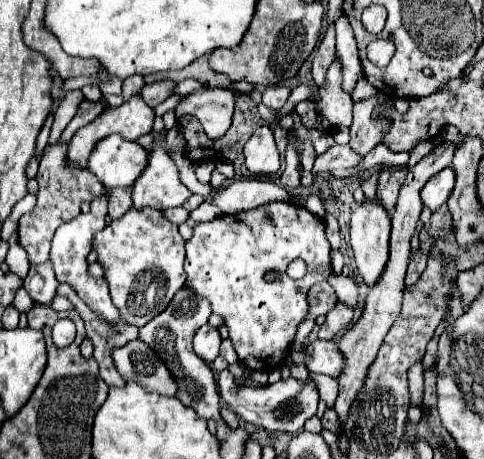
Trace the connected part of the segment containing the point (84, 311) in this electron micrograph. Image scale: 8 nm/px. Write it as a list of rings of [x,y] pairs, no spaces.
[[[59,284],[57,288],[57,296],[65,296],[71,300],[73,308],[79,312],[79,316],[85,322],[87,328],[87,338],[93,342],[95,346],[95,360],[99,364],[99,372],[101,378],[109,384],[109,386],[125,386],[125,380],[117,374],[113,360],[109,358],[111,348],[115,346],[125,346],[129,340],[137,338],[137,326],[127,324],[125,320],[121,322],[105,322],[103,318],[97,318],[97,314],[93,314],[85,302],[81,298],[77,298],[77,292],[73,290],[73,286],[67,284]]]

